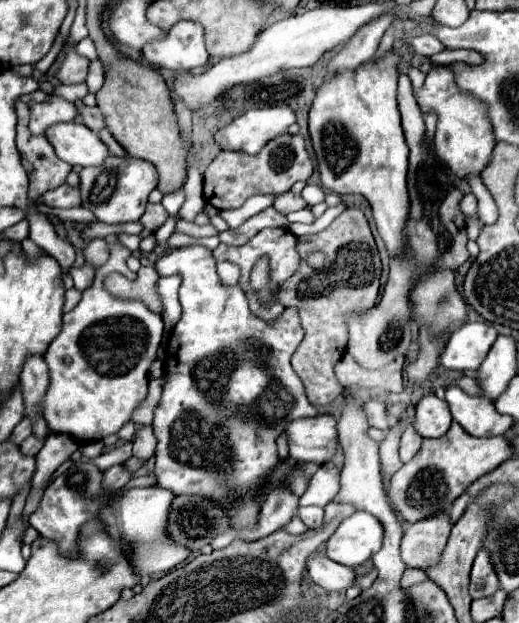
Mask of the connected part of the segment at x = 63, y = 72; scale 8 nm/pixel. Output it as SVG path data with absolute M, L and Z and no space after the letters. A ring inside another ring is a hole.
M68 38L64 40L64 58L56 70L56 78L62 84L80 84L86 82L88 76L88 68L90 68L90 60L80 56L76 52L76 46L68 42Z

